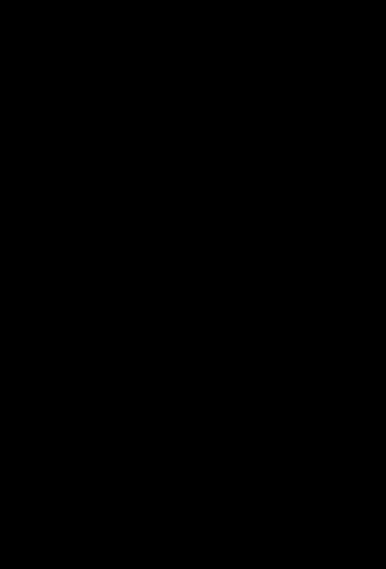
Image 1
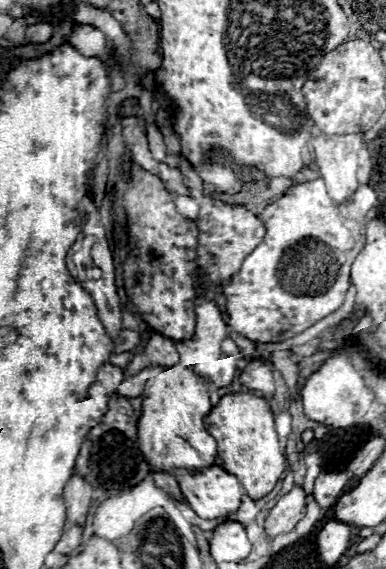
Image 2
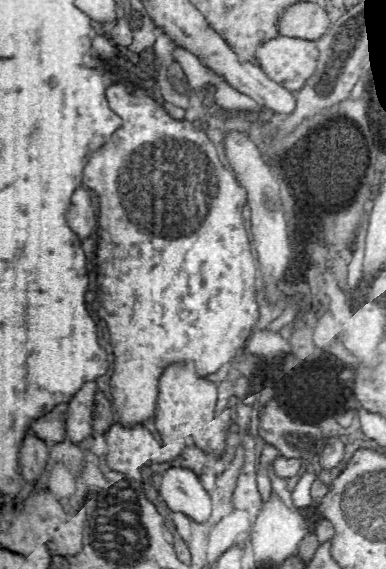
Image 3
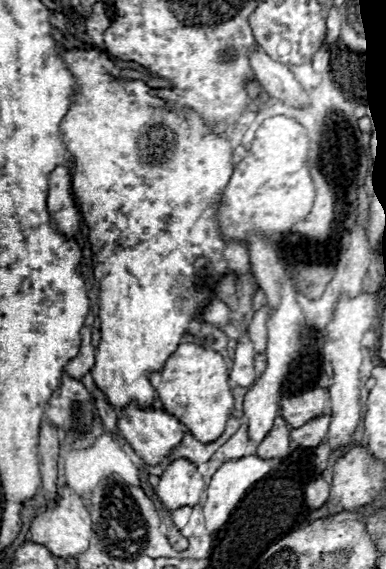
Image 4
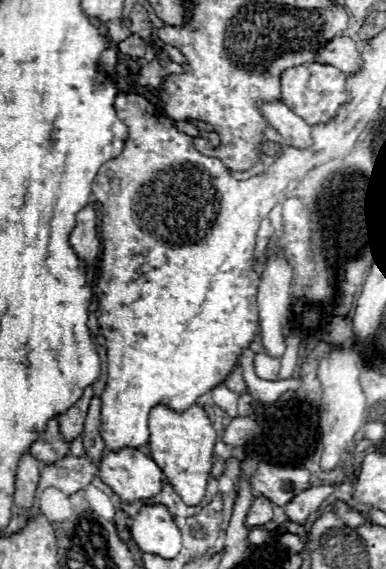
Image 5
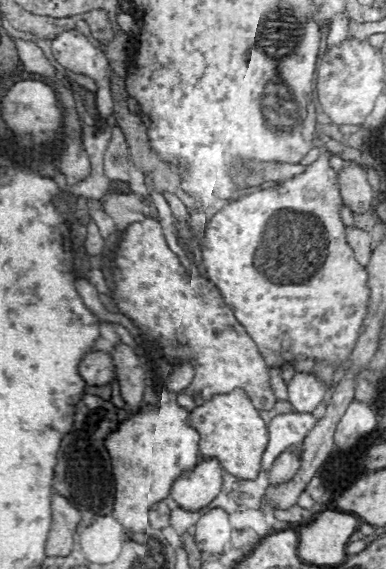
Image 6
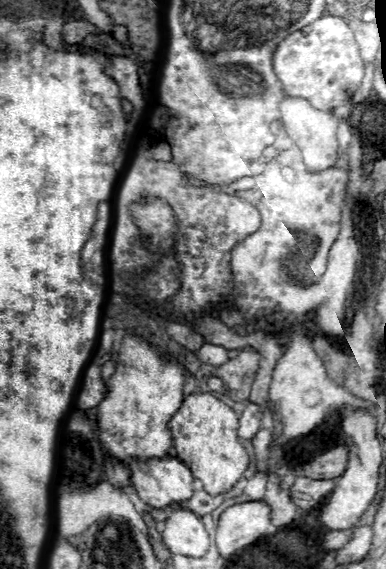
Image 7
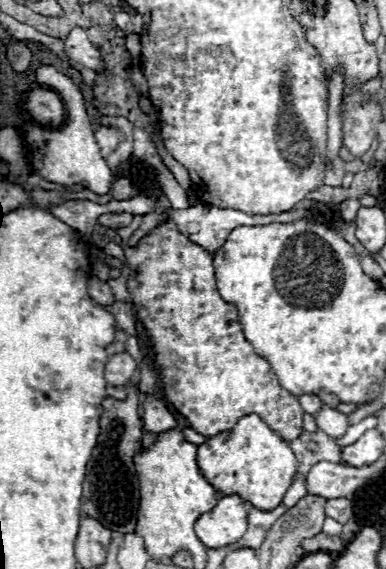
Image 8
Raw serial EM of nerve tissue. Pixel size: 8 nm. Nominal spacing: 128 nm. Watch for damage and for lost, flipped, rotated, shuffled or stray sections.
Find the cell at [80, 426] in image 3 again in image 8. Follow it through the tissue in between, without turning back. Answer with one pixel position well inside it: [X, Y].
[121, 367]

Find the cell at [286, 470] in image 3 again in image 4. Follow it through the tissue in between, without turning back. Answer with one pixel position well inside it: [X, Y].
[277, 448]

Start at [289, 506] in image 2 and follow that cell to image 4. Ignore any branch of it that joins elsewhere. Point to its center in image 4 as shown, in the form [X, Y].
[230, 482]

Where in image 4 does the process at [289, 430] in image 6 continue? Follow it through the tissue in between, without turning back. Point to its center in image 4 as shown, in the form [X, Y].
[243, 373]

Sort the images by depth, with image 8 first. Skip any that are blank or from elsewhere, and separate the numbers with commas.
8, 6, 2, 7, 4, 5, 3

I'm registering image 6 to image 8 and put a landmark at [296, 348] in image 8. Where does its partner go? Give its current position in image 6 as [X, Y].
[278, 327]

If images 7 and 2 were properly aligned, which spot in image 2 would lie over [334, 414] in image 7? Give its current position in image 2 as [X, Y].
[364, 410]

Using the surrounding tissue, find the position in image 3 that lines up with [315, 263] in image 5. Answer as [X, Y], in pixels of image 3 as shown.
[313, 239]

